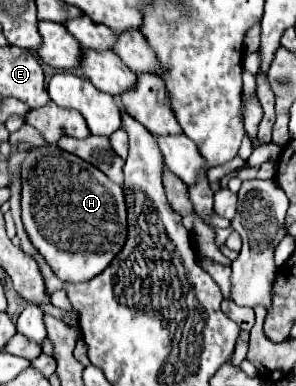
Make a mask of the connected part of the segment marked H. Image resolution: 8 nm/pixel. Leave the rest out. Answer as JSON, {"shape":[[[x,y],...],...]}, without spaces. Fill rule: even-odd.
{"shape":[[[57,145],[31,149],[27,159],[23,161],[21,179],[23,179],[21,207],[23,207],[25,231],[31,237],[31,243],[37,247],[37,251],[51,265],[55,275],[61,281],[83,283],[105,271],[105,267],[109,267],[109,263],[117,257],[117,251],[121,251],[127,239],[129,225],[127,225],[123,187],[115,185],[95,165],[79,159],[77,155],[61,151]]]}

